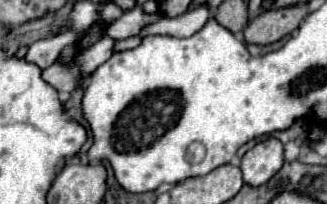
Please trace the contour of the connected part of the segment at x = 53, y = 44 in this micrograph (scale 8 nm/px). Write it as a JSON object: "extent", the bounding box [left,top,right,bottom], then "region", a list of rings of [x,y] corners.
{"extent":[25,31,86,69],"region":[[[67,31],[48,39],[34,42],[28,47],[25,60],[35,63],[41,69],[49,67],[58,58],[63,48],[81,39],[86,31]]]}

